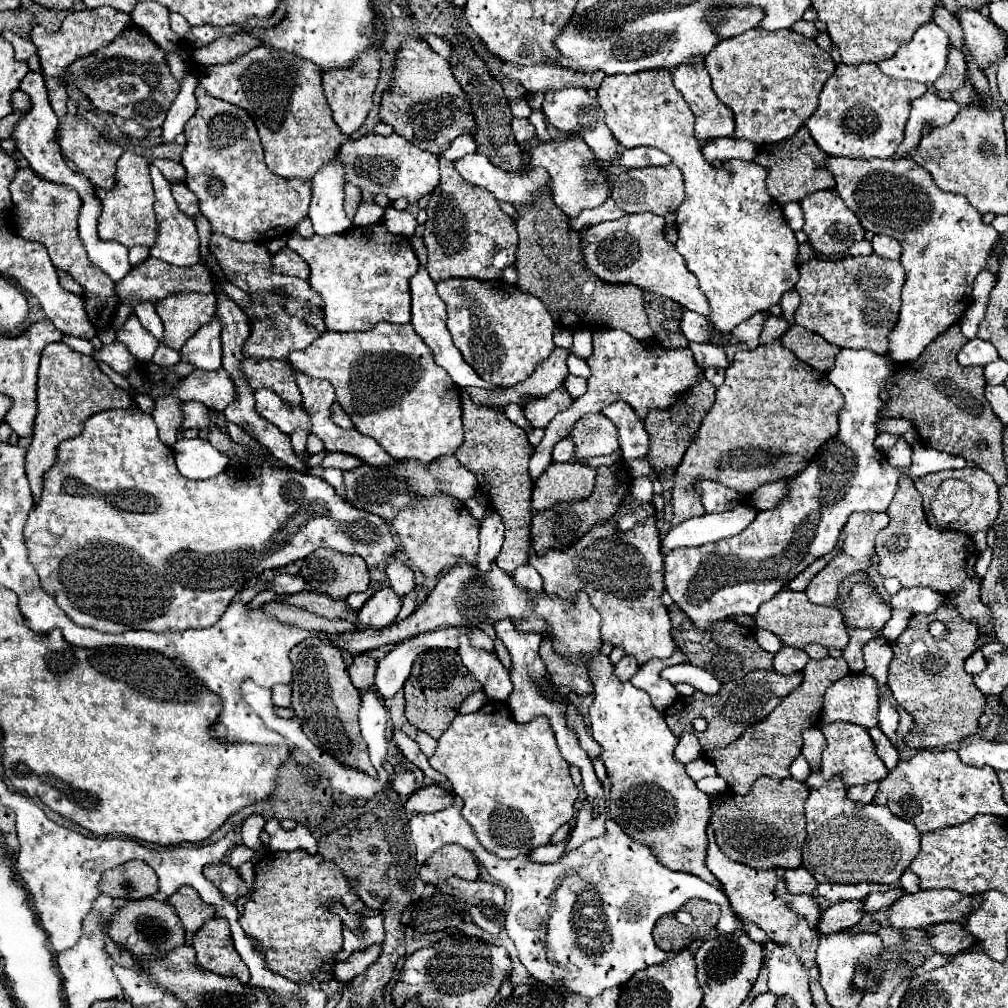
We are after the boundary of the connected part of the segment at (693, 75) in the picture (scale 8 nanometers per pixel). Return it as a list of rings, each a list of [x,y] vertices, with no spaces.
[[[680,64],[674,68],[672,72],[672,80],[674,80],[674,86],[682,92],[684,100],[688,102],[688,106],[692,108],[694,112],[694,118],[696,118],[696,124],[694,124],[694,136],[698,140],[712,140],[712,138],[722,138],[722,136],[734,136],[734,114],[732,110],[722,104],[716,96],[716,92],[712,90],[712,82],[710,82],[710,76],[708,76],[708,70],[692,70],[690,66],[686,64]]]

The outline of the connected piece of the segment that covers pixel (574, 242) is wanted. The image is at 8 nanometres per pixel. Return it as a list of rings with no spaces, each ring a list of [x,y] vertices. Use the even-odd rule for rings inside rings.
[[[546,192],[538,194],[530,206],[516,206],[516,230],[520,236],[516,250],[518,282],[516,286],[528,294],[536,294],[556,318],[558,326],[584,326],[590,332],[602,328],[618,328],[636,340],[650,340],[652,328],[644,312],[642,290],[636,286],[612,286],[588,274],[584,258],[580,258],[580,234],[568,230],[564,212]]]

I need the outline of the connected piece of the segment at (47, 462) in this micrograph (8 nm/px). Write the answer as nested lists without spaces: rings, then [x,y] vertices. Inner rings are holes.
[[[64,342],[46,346],[38,370],[38,416],[34,422],[30,448],[26,452],[26,476],[30,480],[30,490],[36,502],[40,502],[44,472],[52,468],[52,462],[56,462],[58,444],[62,440],[78,436],[84,428],[84,420],[92,414],[128,406],[132,406],[130,394],[118,388],[90,356],[68,348]]]

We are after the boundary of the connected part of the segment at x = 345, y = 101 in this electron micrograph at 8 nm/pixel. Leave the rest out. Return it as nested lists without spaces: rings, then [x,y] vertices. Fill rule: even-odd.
[[[376,32],[376,42],[372,42],[372,50],[368,50],[368,54],[360,54],[360,62],[356,62],[356,66],[350,66],[350,70],[330,70],[322,74],[324,94],[332,110],[334,122],[346,136],[354,134],[362,126],[372,106],[372,94],[380,76],[380,38],[382,34]]]

